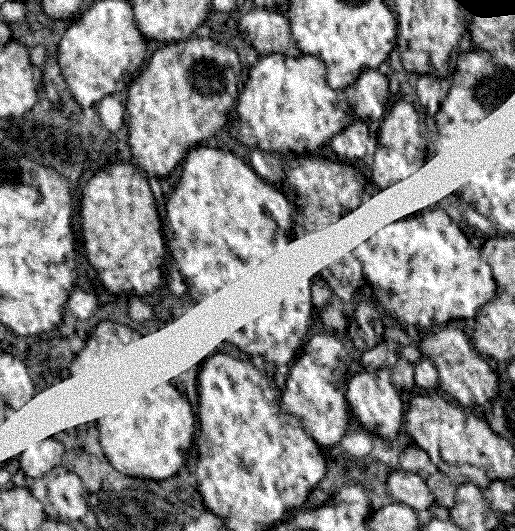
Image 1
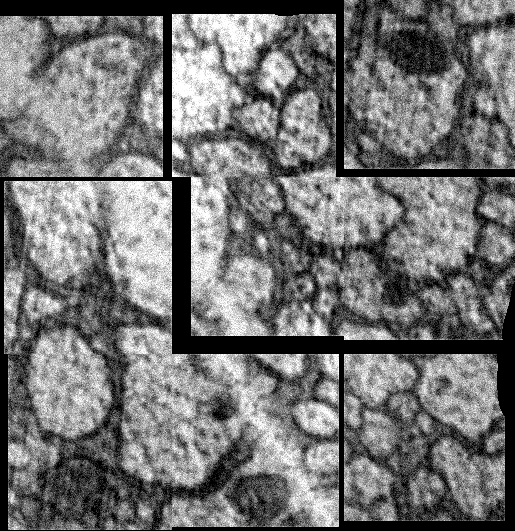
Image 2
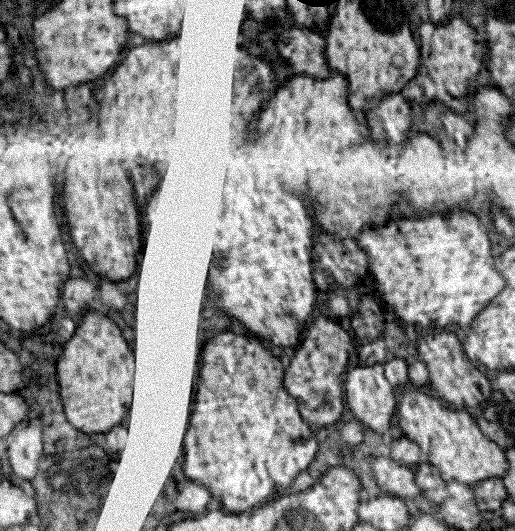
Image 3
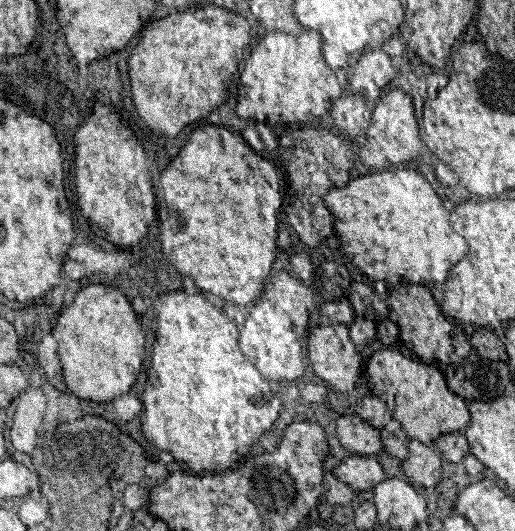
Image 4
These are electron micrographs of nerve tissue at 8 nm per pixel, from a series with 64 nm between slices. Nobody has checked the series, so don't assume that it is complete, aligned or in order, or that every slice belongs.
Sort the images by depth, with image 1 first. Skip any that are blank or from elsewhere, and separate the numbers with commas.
1, 3, 4, 2

